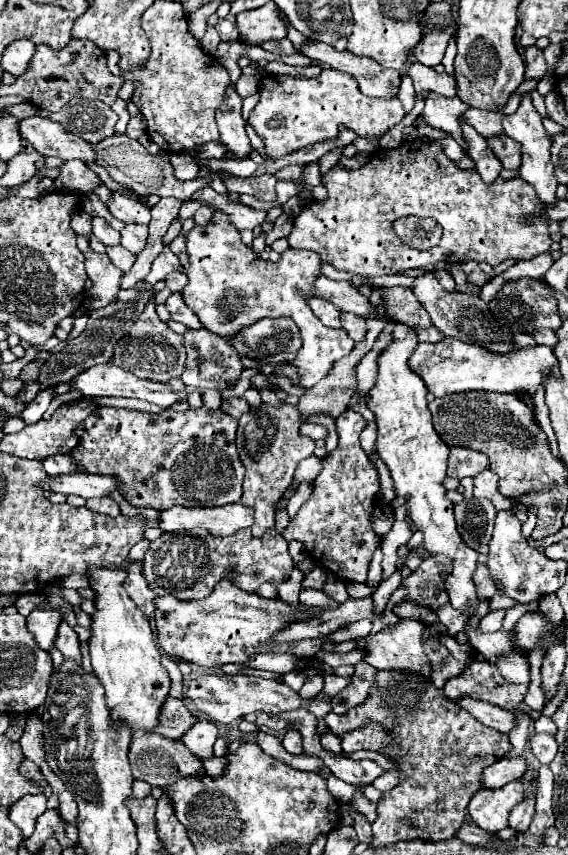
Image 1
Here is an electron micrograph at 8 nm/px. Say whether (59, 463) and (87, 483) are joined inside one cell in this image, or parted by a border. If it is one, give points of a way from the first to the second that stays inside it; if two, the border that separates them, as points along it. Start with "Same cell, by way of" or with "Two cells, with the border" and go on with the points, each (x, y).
Two cells, with the border (49, 475), (53, 477), (58, 477), (62, 474), (71, 474), (79, 472)

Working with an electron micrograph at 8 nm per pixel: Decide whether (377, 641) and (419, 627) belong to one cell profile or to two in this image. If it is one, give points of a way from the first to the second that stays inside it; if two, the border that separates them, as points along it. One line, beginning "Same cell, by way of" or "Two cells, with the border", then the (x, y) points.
Same cell, by way of (402, 645)

